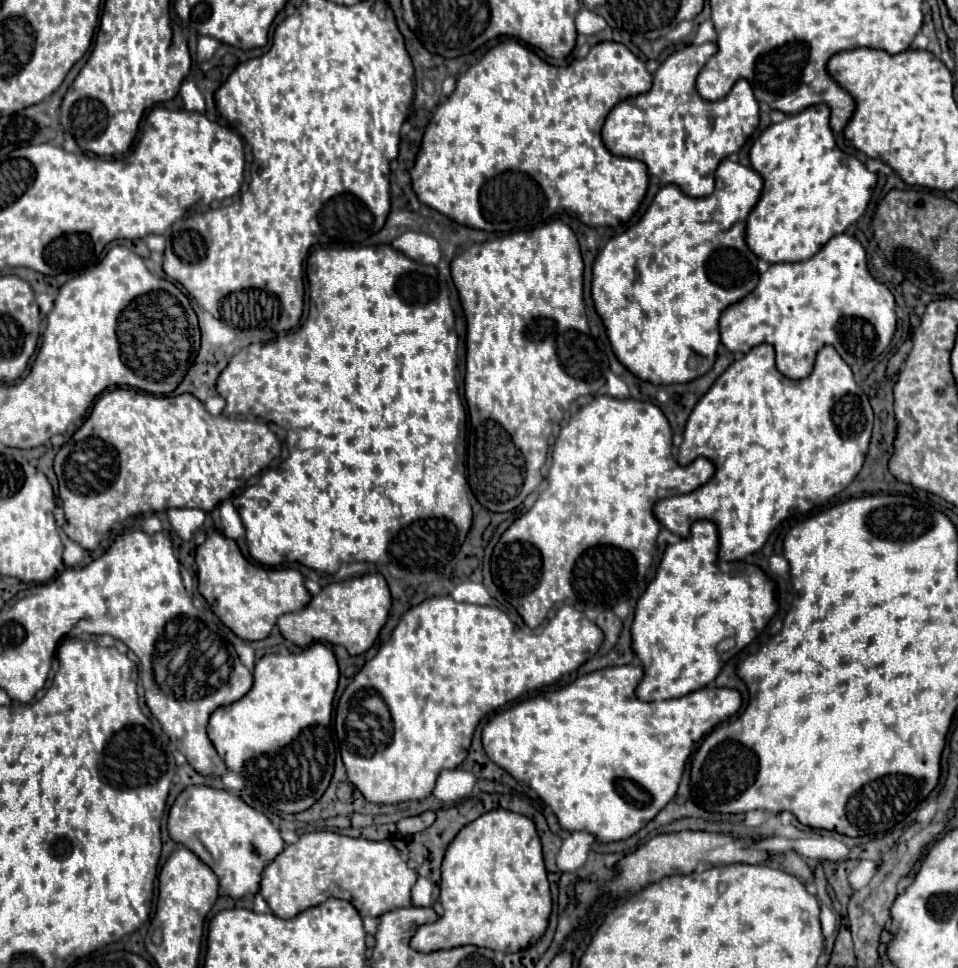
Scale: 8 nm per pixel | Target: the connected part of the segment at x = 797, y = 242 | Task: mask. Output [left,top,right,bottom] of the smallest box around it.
[746,105,876,263]

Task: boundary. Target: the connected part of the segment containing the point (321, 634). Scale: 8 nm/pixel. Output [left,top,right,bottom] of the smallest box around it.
[278,573,392,655]

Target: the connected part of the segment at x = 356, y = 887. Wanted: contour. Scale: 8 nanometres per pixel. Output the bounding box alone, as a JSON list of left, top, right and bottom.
[260,831,418,919]

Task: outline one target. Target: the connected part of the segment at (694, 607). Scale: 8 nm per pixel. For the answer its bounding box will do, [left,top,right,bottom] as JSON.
[632,521,776,701]

